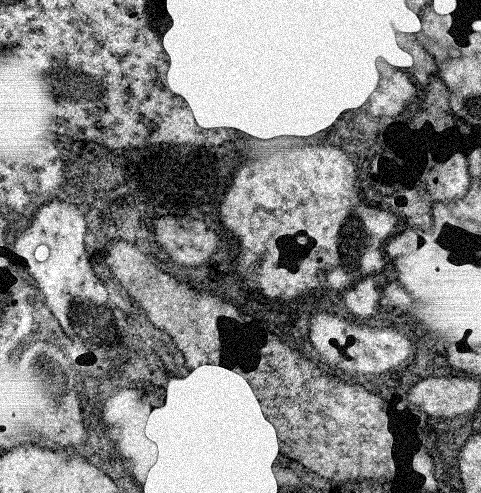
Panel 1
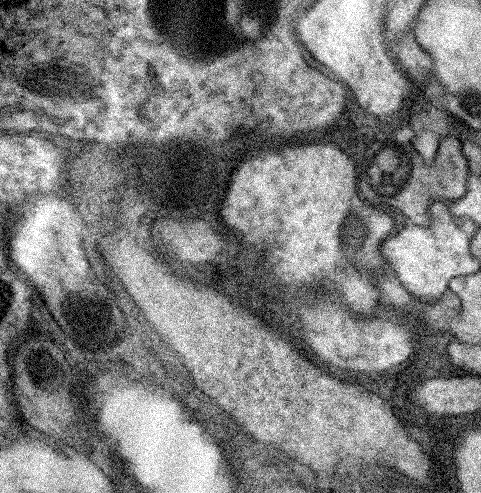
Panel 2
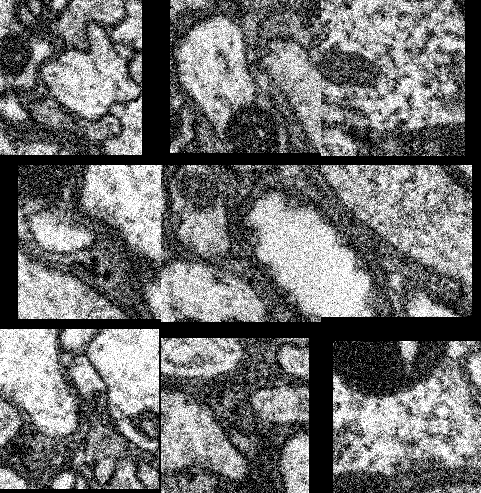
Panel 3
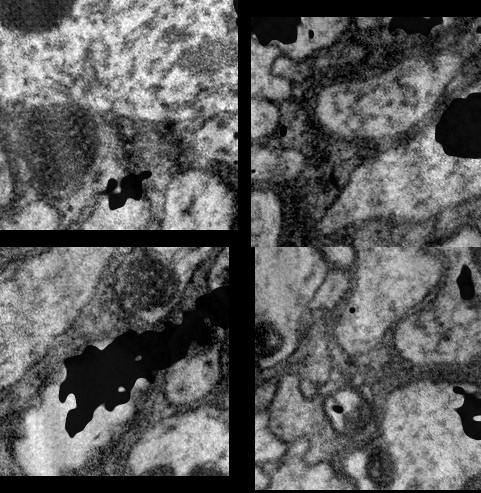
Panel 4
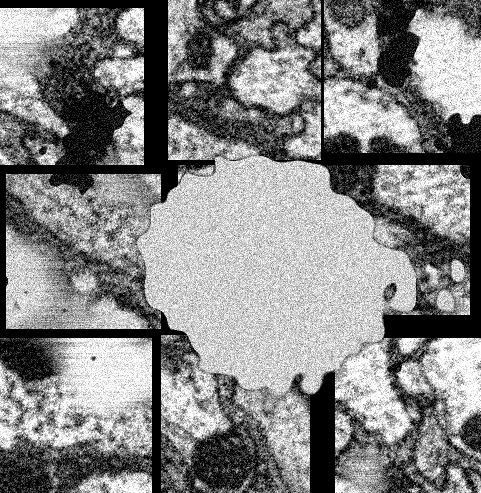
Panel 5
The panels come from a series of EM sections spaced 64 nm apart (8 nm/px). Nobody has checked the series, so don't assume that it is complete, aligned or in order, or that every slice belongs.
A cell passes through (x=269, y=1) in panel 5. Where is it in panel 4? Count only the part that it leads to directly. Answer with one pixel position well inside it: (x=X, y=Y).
(x=290, y=416)

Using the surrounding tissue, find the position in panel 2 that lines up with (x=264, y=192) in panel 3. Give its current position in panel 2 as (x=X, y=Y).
(x=104, y=364)

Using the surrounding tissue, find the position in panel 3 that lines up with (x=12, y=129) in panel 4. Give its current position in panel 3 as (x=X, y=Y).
(x=396, y=487)

